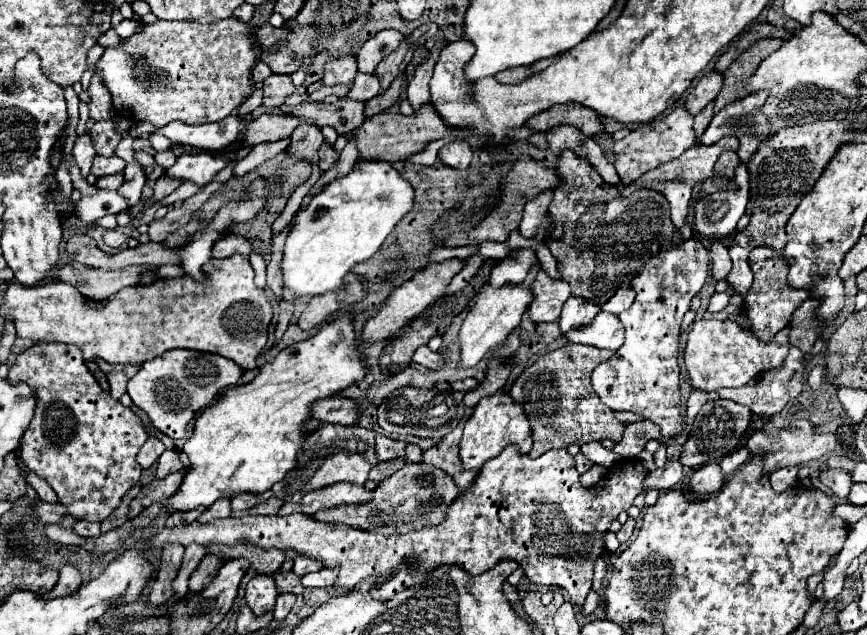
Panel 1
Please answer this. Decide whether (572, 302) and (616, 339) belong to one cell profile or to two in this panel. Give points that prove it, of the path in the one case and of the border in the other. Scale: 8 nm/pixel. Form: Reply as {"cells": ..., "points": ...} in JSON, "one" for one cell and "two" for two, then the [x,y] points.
{"cells":"two","points":[[562,335],[566,335],[571,329],[578,329],[580,326],[588,325],[590,322],[592,322],[592,318],[595,318],[602,310]]}

